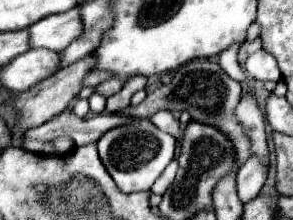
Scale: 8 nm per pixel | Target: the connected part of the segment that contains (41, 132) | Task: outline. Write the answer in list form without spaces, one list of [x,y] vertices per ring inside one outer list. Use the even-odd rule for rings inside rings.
[[[63,112],[59,116],[53,116],[45,124],[27,130],[23,140],[49,142],[57,136],[69,136],[75,140],[77,146],[81,146],[81,144],[95,142],[101,134],[105,134],[105,130],[119,126],[121,122],[133,122],[133,120],[127,116],[109,114],[109,112],[101,112],[101,114],[89,116],[89,118],[79,118],[73,112]]]

